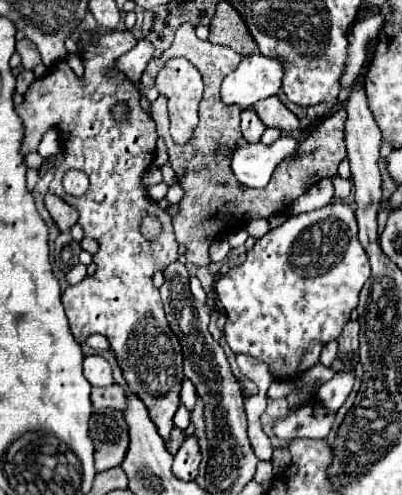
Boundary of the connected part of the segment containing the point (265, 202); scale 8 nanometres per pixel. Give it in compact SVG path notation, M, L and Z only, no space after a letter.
M184 23L176 31L176 39L162 57L152 59L142 75L142 83L150 83L150 75L158 75L162 65L170 57L184 57L188 59L204 77L204 101L200 103L200 123L192 135L192 139L184 145L174 141L166 141L168 155L172 169L176 171L178 183L184 189L186 197L178 203L178 213L172 217L174 235L180 245L186 245L186 259L196 267L210 265L208 247L212 245L214 237L224 235L230 225L246 223L254 217L268 219L274 213L284 211L290 203L294 203L310 185L318 183L320 179L332 177L346 159L344 147L344 109L334 111L318 129L314 129L305 141L298 144L296 154L283 160L272 175L272 181L264 189L246 189L236 183L232 169L228 167L228 159L232 157L232 147L240 139L240 111L236 107L224 107L220 103L220 83L224 75L234 71L240 63L240 55L230 47L218 47L210 41L200 41L194 33L194 27Z

